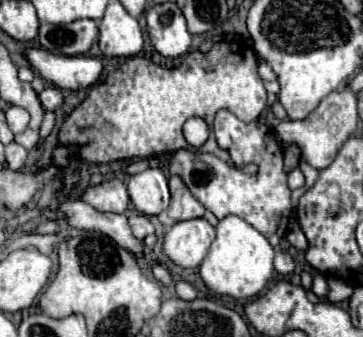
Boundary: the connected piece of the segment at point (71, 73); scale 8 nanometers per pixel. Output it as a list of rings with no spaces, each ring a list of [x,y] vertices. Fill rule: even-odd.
[[[25,48],[23,56],[39,76],[57,88],[79,90],[99,80],[102,59],[93,56],[57,56],[43,48]]]

